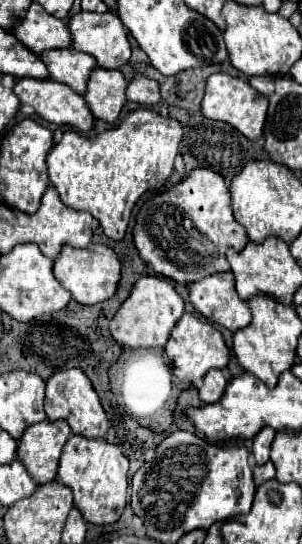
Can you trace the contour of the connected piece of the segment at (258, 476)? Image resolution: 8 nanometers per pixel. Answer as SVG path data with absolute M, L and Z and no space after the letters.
M272 462L262 464L262 466L256 466L256 468L254 468L254 484L260 486L262 482L272 480L272 478L274 478L274 472L276 472L276 468L274 468Z

